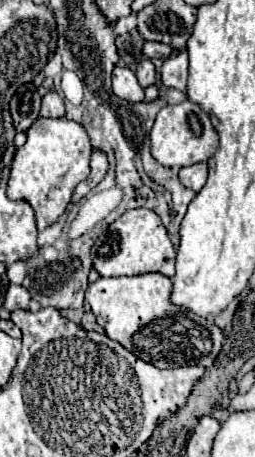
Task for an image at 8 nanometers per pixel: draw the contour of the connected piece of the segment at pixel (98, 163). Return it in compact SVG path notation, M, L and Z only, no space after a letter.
M93 151L91 155L91 173L89 177L77 185L77 189L73 191L73 197L71 197L71 203L79 203L107 173L107 157L101 153L101 151Z

